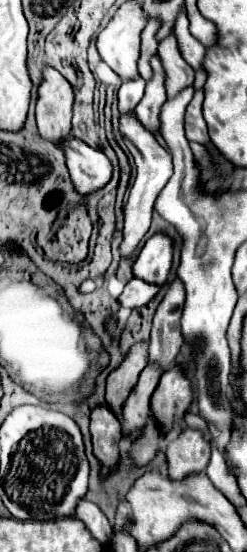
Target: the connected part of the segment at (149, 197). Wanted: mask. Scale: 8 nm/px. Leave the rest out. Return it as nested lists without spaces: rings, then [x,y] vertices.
[[[127,114],[121,116],[121,134],[125,138],[125,144],[129,148],[129,152],[135,158],[137,164],[137,178],[135,184],[129,192],[127,204],[125,204],[125,228],[123,228],[123,242],[121,242],[121,258],[129,258],[133,254],[133,250],[139,246],[139,242],[143,240],[143,236],[147,234],[149,226],[151,226],[151,216],[153,216],[153,202],[157,198],[157,194],[165,188],[165,182],[169,182],[171,174],[173,174],[173,164],[169,158],[169,152],[157,142],[157,138],[147,132],[135,118],[135,114]]]

